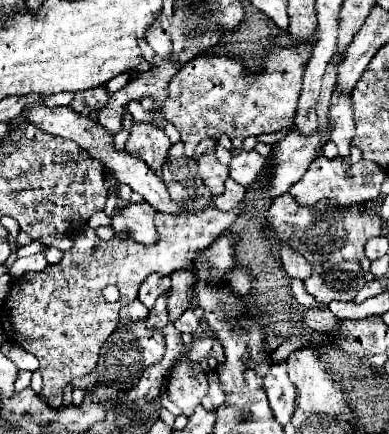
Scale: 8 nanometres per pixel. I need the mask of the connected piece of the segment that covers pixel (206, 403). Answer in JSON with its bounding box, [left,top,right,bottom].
[201,378,225,410]

